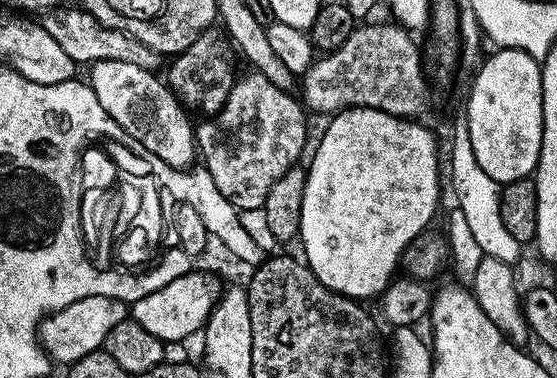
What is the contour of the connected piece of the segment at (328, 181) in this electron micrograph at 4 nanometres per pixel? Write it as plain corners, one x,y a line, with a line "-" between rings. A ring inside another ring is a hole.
348,107
330,116
331,124
323,131
319,144
315,147
315,156
311,159
311,167
306,168
304,193
301,197
300,225
298,242
303,242
302,254
305,262
313,274
329,289
342,295
348,295
356,301
368,301
374,297
382,296
383,291
396,278
400,270
403,251
424,229
432,226
431,218
439,207
439,143
435,135
427,127
422,127
422,122
409,119
400,119
398,115
390,115
381,109
372,107

